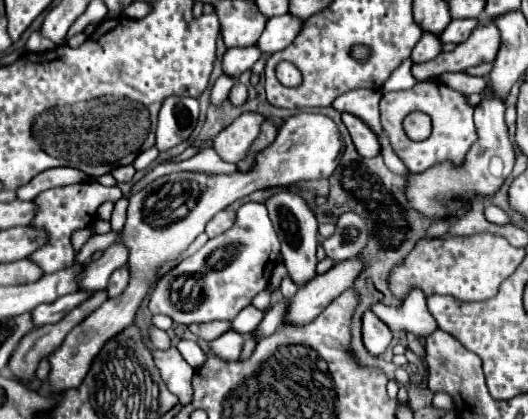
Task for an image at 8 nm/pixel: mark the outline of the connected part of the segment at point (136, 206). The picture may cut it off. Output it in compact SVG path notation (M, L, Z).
M300 112L284 122L274 144L268 150L264 150L264 154L256 156L256 164L250 172L234 172L234 174L220 174L220 176L176 172L154 180L150 186L134 194L130 198L128 216L122 232L96 234L75 255L76 264L85 264L91 261L92 254L96 250L102 250L102 246L122 244L130 252L128 254L130 282L118 298L108 298L96 312L92 312L84 322L80 322L66 336L66 340L58 350L54 350L48 356L52 366L48 378L52 384L52 392L80 386L92 358L100 352L100 346L104 346L104 342L112 338L112 334L118 334L120 330L124 330L124 326L128 326L128 322L134 320L160 268L176 260L194 242L194 238L200 232L204 232L208 220L212 220L220 210L224 210L234 200L252 194L254 190L290 186L296 182L296 176L298 180L330 178L340 158L342 158L342 138L334 120L316 112Z

